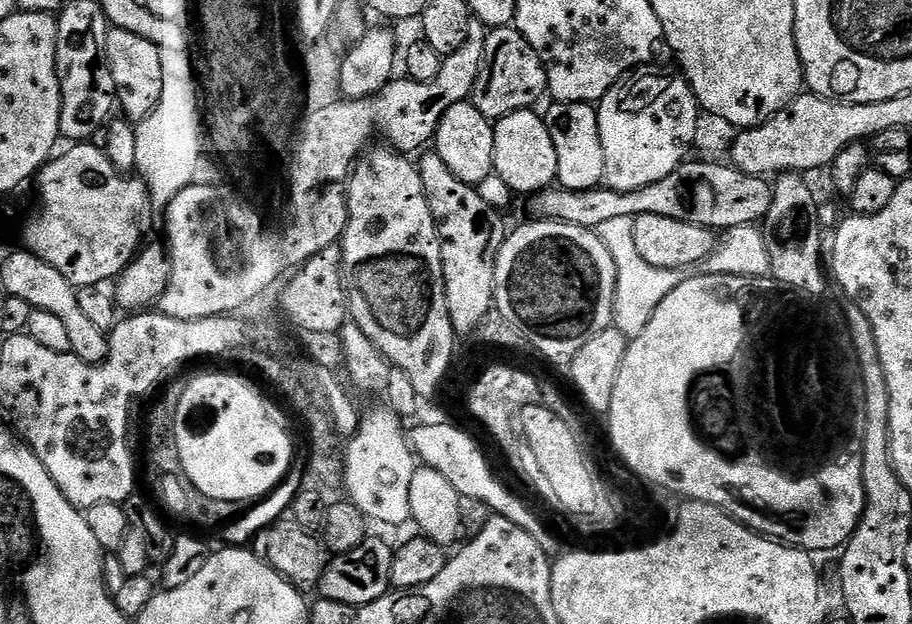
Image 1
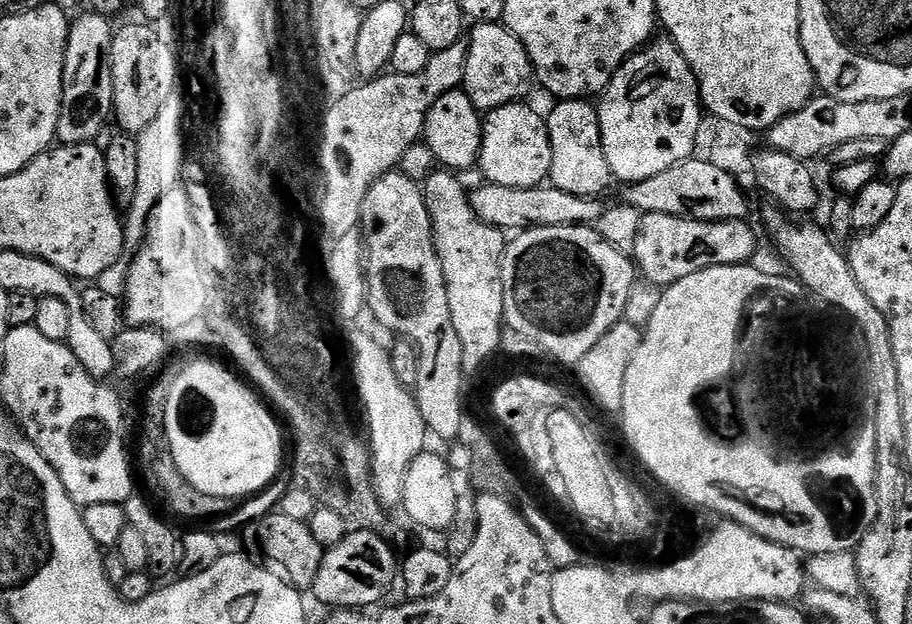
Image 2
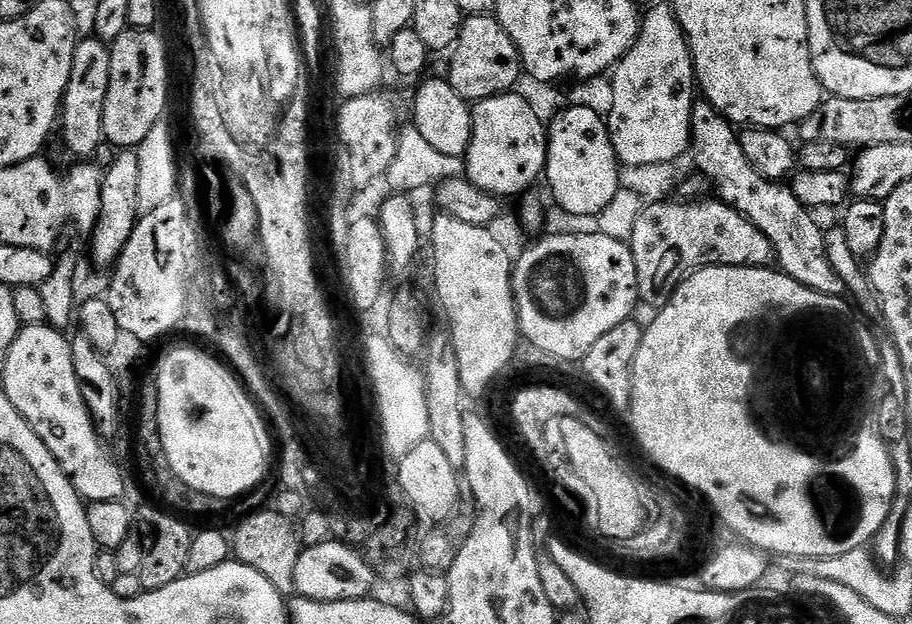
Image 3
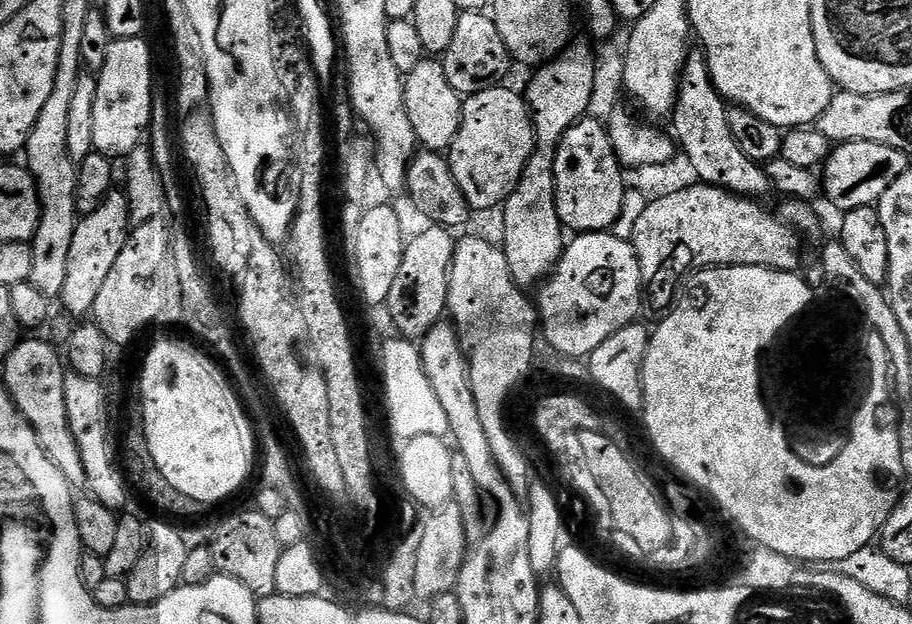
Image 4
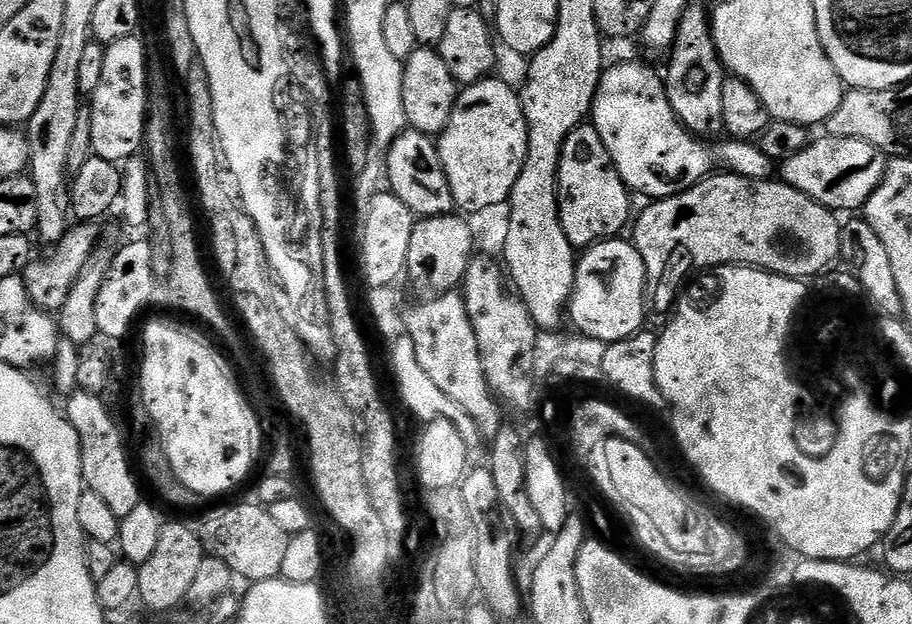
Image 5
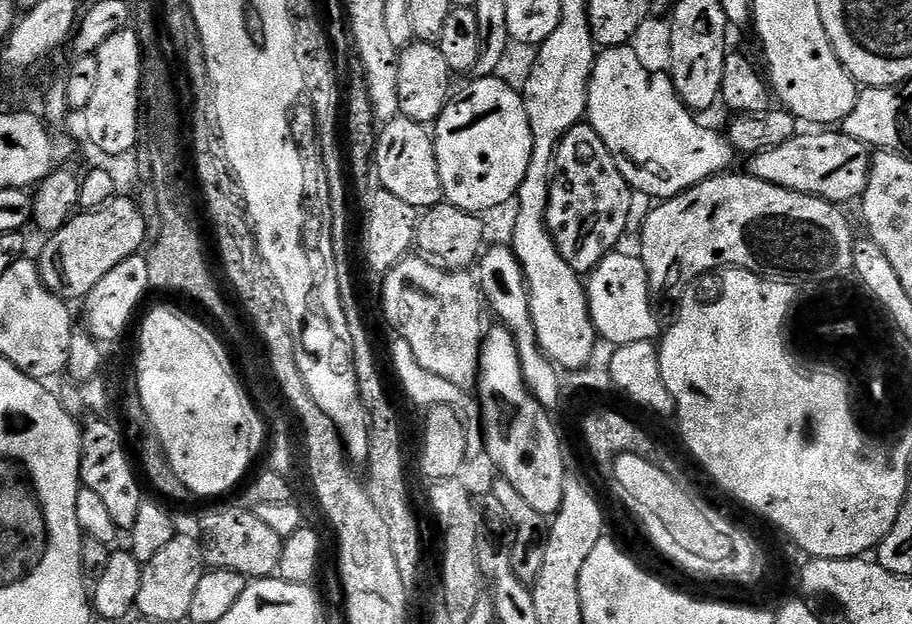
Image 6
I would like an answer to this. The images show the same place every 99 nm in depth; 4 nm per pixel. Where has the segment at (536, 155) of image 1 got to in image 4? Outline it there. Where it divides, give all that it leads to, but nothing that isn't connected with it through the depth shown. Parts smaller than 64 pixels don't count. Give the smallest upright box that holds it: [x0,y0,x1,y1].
[446,86,536,212]

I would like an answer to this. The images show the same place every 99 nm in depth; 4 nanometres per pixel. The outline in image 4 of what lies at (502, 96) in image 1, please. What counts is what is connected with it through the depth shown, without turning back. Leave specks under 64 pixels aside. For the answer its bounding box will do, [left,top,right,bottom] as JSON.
[442,11,514,98]

